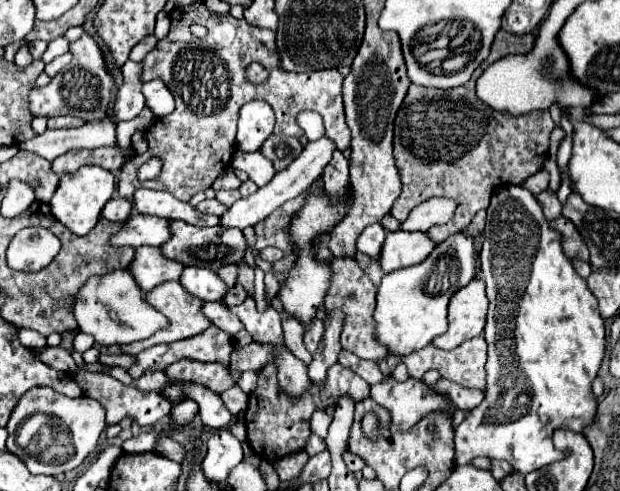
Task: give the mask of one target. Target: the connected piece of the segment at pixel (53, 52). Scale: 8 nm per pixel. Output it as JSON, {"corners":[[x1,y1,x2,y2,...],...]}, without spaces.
{"corners":[[58,36,48,44,45,53,42,55,41,60,47,64,55,57,65,54,69,51,69,41,64,36]]}

